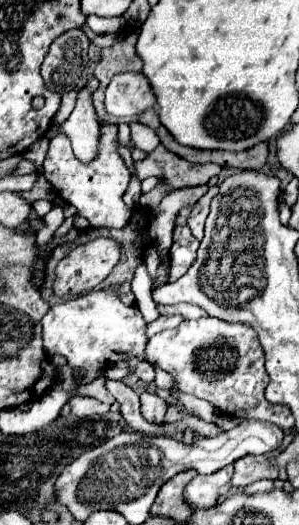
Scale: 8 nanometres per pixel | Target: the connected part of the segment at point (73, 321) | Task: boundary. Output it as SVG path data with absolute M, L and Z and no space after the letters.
M117 288L89 292L69 302L51 306L41 322L45 350L49 354L61 354L67 358L69 366L77 372L77 386L93 382L109 364L119 360L145 360L145 346L149 342L145 336L147 322L135 306L125 306L119 300Z

